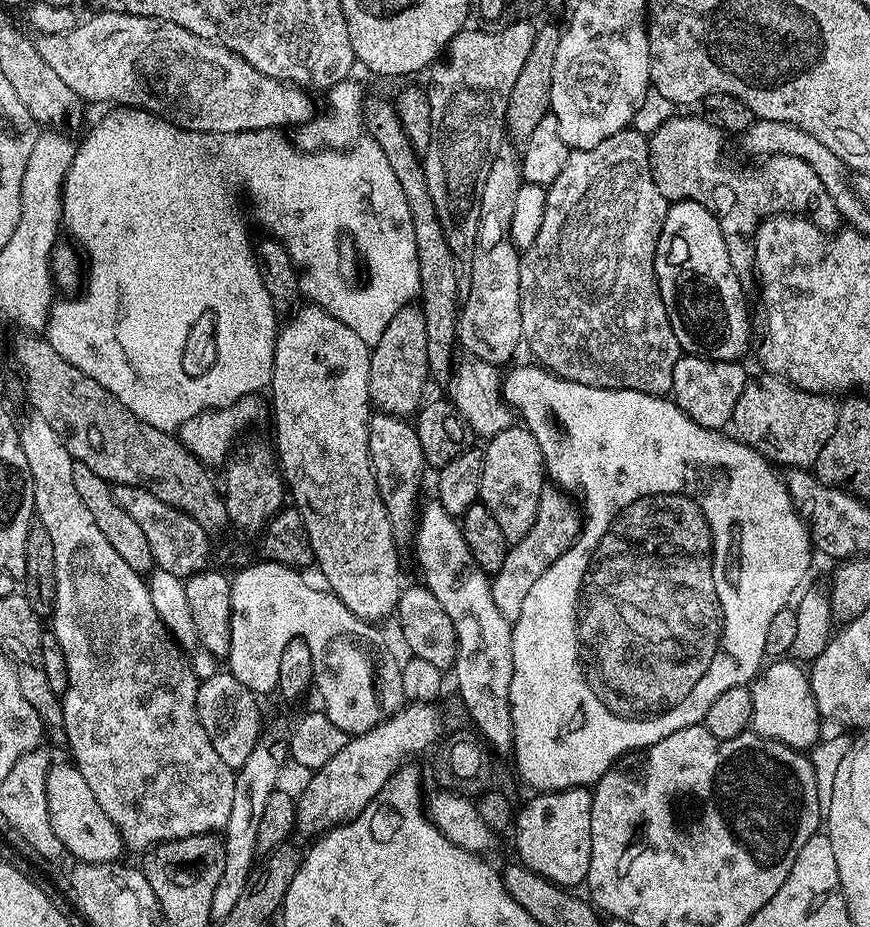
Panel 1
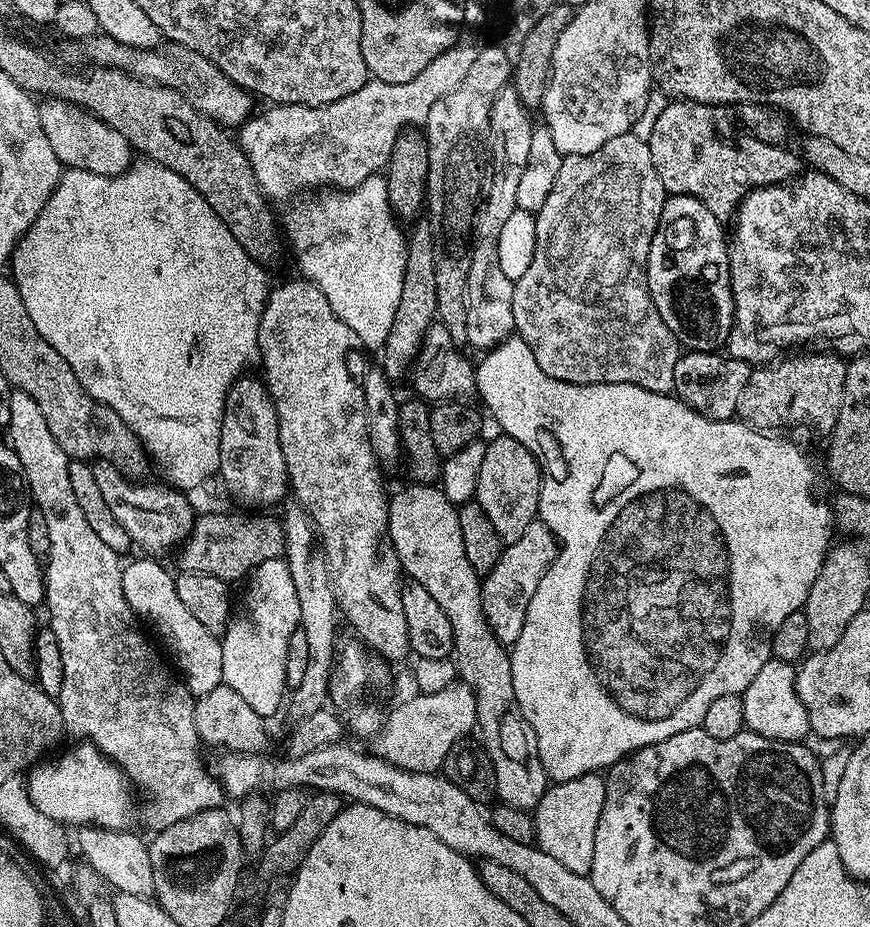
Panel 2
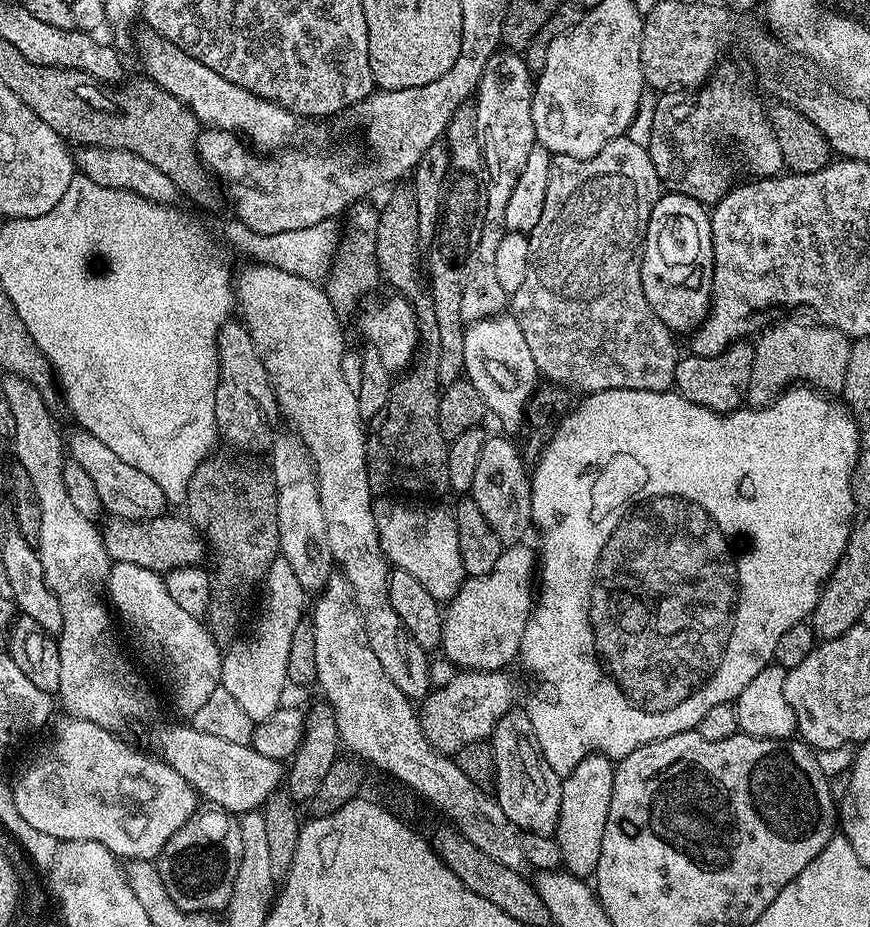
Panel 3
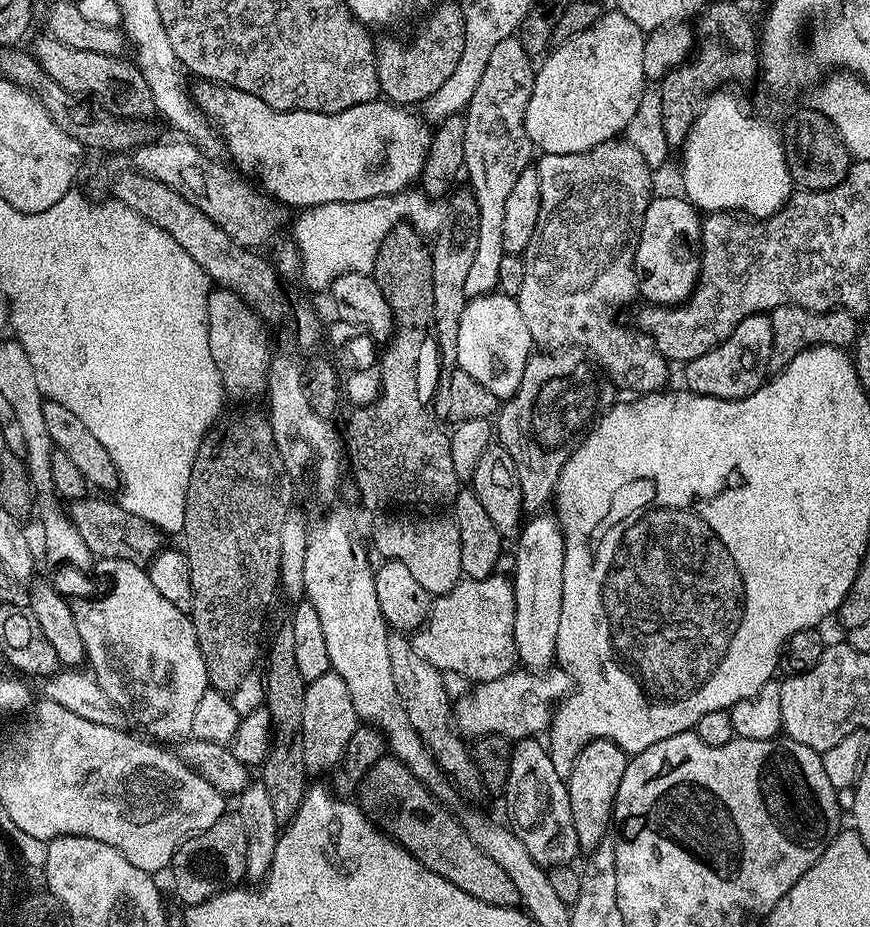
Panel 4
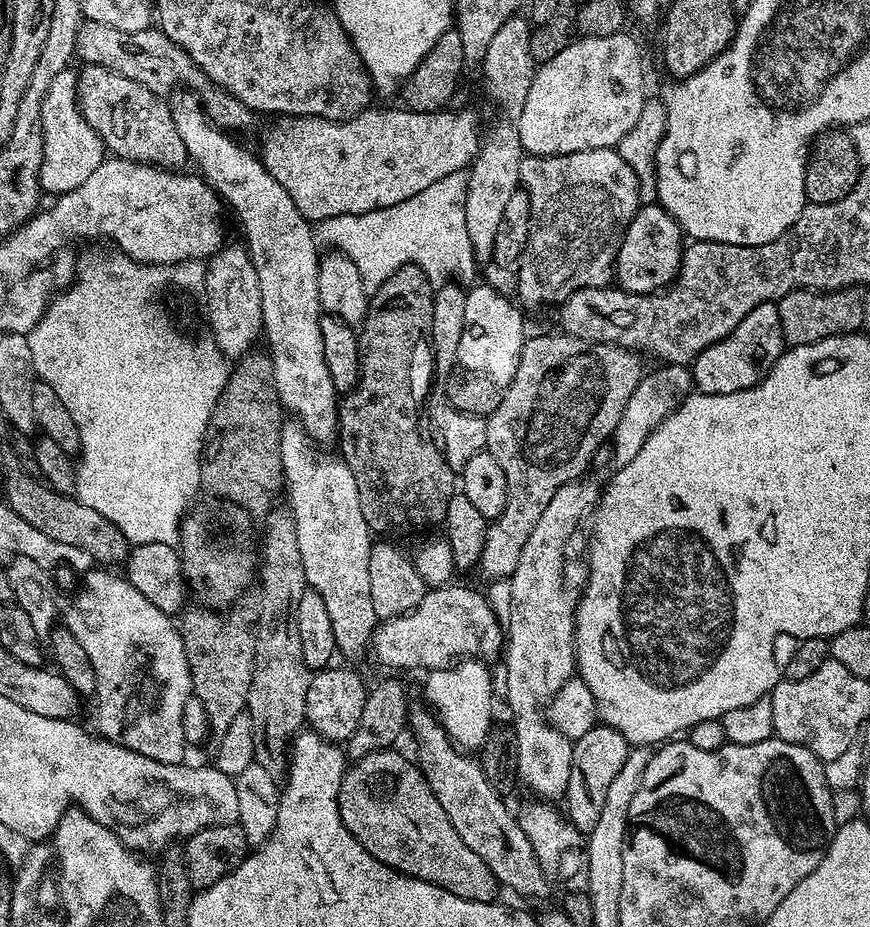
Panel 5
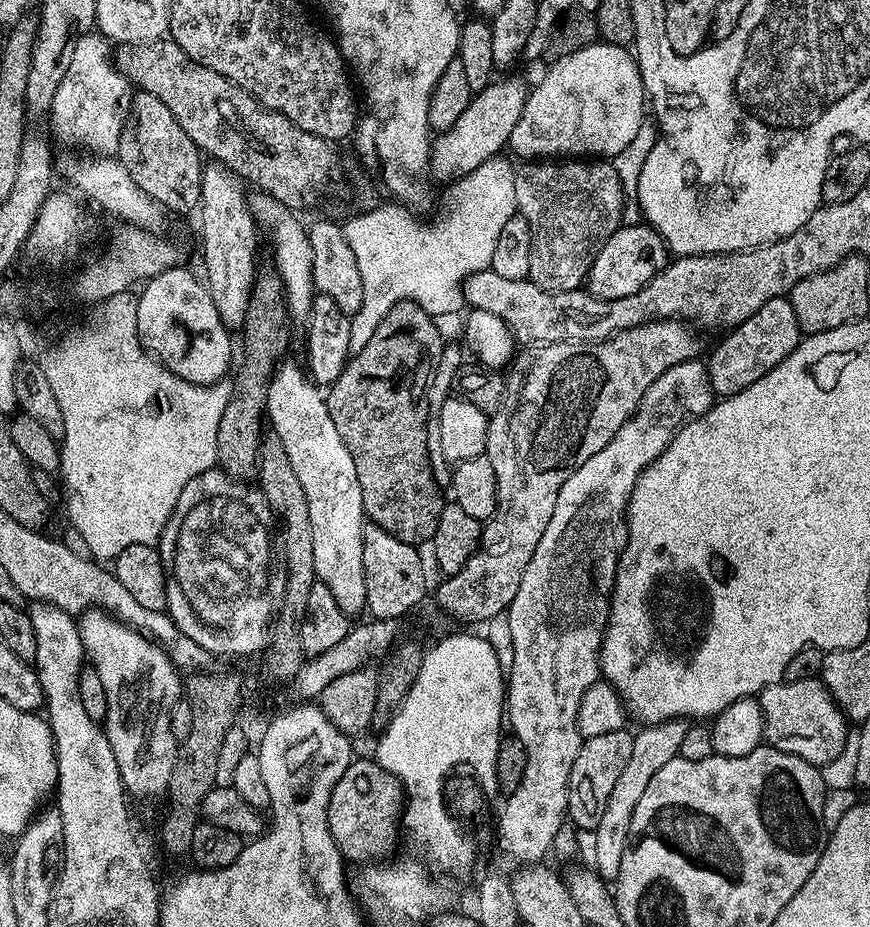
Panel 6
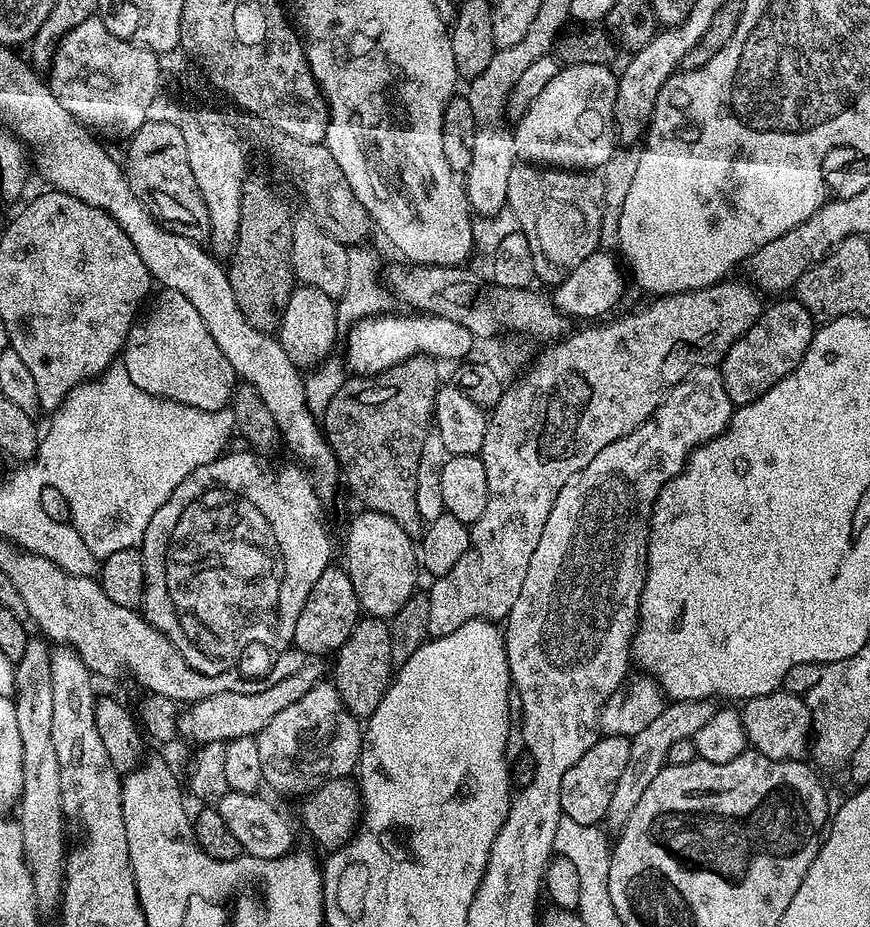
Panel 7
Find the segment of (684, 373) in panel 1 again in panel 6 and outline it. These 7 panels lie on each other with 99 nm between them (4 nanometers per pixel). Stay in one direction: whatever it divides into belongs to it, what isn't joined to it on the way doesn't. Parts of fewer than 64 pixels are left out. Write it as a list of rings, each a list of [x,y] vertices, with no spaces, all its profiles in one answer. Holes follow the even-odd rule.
[[[787,296],[770,298],[770,302],[766,302],[766,306],[758,306],[758,310],[754,314],[750,314],[750,318],[746,318],[746,322],[737,324],[735,328],[721,336],[724,337],[717,342],[716,349],[706,356],[706,367],[712,383],[712,391],[720,398],[738,394],[742,390],[746,390],[746,386],[758,382],[758,378],[762,378],[767,372],[774,370],[774,366],[778,366],[778,362],[785,360],[798,347],[802,339],[798,320],[794,318],[794,308],[790,306]]]

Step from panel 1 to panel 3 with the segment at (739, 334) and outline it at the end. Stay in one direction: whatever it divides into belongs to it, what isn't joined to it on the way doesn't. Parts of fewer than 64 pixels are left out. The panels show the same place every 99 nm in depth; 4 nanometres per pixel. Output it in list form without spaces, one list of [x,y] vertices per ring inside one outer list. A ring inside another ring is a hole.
[[[680,192],[661,195],[644,235],[641,278],[646,301],[671,331],[686,334],[699,328],[708,316],[714,278],[712,222],[705,205]]]

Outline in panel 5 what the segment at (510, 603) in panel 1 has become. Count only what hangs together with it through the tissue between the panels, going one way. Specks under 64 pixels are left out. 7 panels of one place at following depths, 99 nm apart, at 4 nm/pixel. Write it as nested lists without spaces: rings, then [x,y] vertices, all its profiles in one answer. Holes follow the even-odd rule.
[[[449,582],[425,591],[422,602],[418,602],[418,606],[414,610],[377,623],[370,641],[370,652],[371,655],[376,655],[378,663],[385,664],[388,668],[435,670],[447,668],[461,658],[492,662],[496,655],[497,659],[505,651],[506,628],[501,617],[500,620],[496,617],[491,602],[482,593],[475,592],[472,588],[463,588],[462,585],[456,583]]]

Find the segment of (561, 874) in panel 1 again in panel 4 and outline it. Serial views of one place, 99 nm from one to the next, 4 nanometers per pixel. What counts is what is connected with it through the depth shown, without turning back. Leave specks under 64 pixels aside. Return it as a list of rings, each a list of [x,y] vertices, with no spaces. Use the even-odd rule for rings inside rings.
[[[592,740],[578,754],[570,774],[566,778],[570,794],[570,814],[574,814],[574,830],[578,830],[578,842],[585,853],[590,854],[605,840],[613,827],[612,808],[616,805],[618,785],[626,774],[629,753],[609,740]]]

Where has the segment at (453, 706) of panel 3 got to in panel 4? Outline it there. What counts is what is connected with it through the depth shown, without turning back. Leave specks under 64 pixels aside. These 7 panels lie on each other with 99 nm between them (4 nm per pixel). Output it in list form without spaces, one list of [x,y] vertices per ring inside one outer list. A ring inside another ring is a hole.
[[[559,666],[541,671],[539,674],[532,670],[513,670],[502,678],[476,684],[476,692],[469,691],[455,705],[454,724],[465,737],[504,736],[510,742],[536,738],[547,733],[554,709],[573,688],[568,673]]]

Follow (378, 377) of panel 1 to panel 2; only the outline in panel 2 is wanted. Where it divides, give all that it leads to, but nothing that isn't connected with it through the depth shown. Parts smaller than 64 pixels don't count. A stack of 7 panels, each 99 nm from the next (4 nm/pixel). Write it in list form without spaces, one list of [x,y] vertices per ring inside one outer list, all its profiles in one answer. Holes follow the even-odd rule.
[[[427,219],[415,221],[416,229],[407,237],[408,253],[406,254],[406,274],[402,278],[402,298],[398,302],[398,310],[394,314],[394,326],[390,326],[390,334],[382,349],[384,361],[382,367],[389,380],[399,382],[409,375],[416,356],[420,353],[420,345],[424,336],[437,319],[438,290],[434,278],[434,242],[432,241],[432,225]]]

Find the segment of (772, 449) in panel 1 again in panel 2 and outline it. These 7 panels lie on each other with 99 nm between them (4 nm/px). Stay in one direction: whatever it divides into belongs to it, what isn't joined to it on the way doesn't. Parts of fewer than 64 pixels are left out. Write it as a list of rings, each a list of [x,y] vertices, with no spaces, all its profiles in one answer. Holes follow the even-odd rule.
[[[831,351],[809,352],[812,352],[809,356],[788,354],[767,366],[753,367],[738,398],[736,416],[761,430],[784,430],[787,424],[801,424],[816,432],[831,433],[842,406],[842,386],[848,365]]]

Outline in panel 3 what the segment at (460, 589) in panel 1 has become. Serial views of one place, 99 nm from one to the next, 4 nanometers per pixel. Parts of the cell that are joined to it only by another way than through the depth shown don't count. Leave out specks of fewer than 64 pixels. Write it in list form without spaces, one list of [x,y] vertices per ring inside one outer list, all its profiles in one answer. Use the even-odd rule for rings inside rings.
[[[377,496],[372,501],[374,510],[374,526],[378,526],[378,538],[392,568],[406,570],[435,600],[451,602],[458,594],[465,582],[464,567],[462,566],[462,550],[458,550],[458,526],[455,515],[444,508],[439,508],[436,502],[413,502],[408,498],[393,498],[390,496]],[[513,710],[506,713],[490,737],[496,786],[494,795],[506,818],[521,833],[533,832],[539,836],[552,836],[556,831],[558,814],[562,806],[562,778],[550,770],[550,762],[540,752],[540,743],[534,734],[527,711]]]

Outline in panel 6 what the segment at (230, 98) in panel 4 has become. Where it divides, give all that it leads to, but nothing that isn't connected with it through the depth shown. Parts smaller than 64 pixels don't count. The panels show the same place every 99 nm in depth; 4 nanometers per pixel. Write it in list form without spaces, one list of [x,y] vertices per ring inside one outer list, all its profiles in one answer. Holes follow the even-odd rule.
[[[518,77],[509,80],[497,79],[480,92],[473,95],[470,106],[462,110],[458,122],[437,135],[430,144],[430,172],[440,180],[455,181],[457,178],[470,174],[470,170],[478,170],[482,162],[491,160],[505,151],[510,134],[514,134],[514,126],[522,118],[522,110],[528,101],[529,85],[523,84]]]

